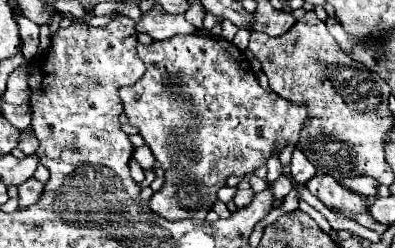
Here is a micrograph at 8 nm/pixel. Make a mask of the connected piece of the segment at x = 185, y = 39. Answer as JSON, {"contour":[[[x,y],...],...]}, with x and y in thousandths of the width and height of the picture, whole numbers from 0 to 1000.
{"contour":[[[476,137],[385,169],[375,185],[349,177],[344,194],[349,226],[370,258],[370,298],[329,355],[309,355],[304,395],[329,500],[354,524],[354,548],[370,565],[370,589],[415,685],[415,750],[380,798],[375,823],[390,863],[420,887],[516,887],[547,823],[552,766],[572,742],[577,710],[623,710],[668,669],[689,629],[694,573],[709,581],[709,605],[734,573],[754,581],[759,524],[775,492],[785,492],[775,427],[754,427],[704,379],[678,379],[653,339],[618,210],[567,153]]]}

